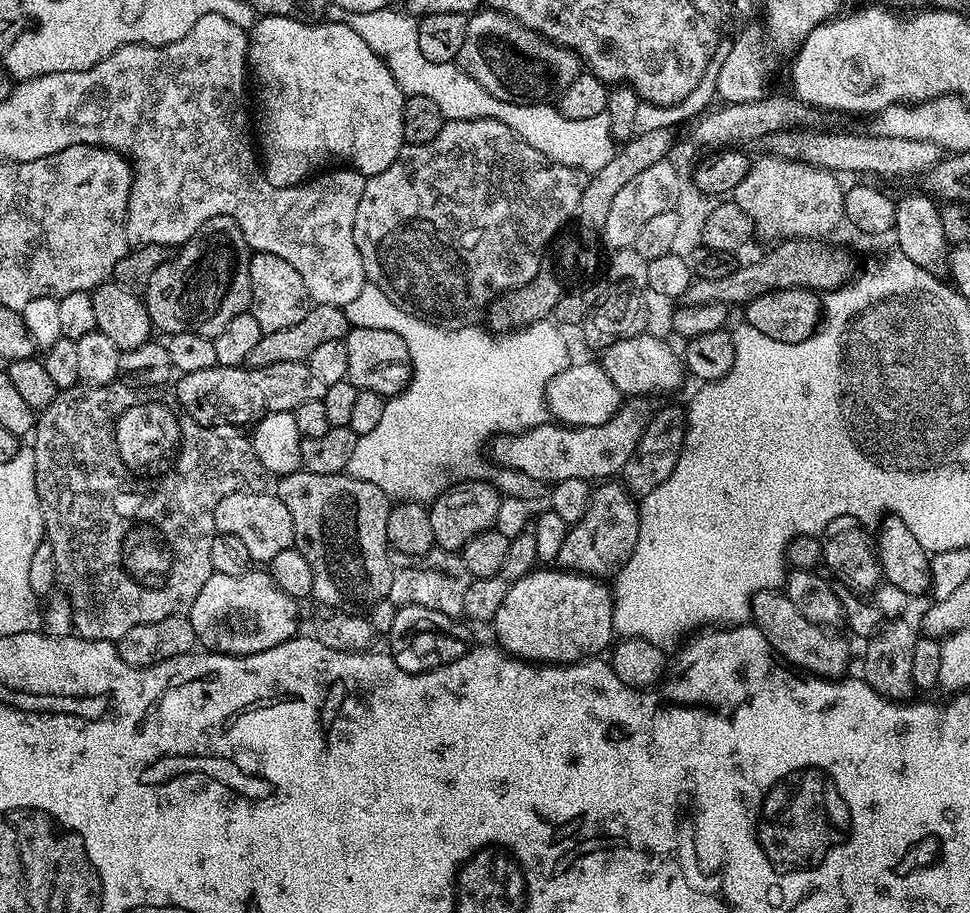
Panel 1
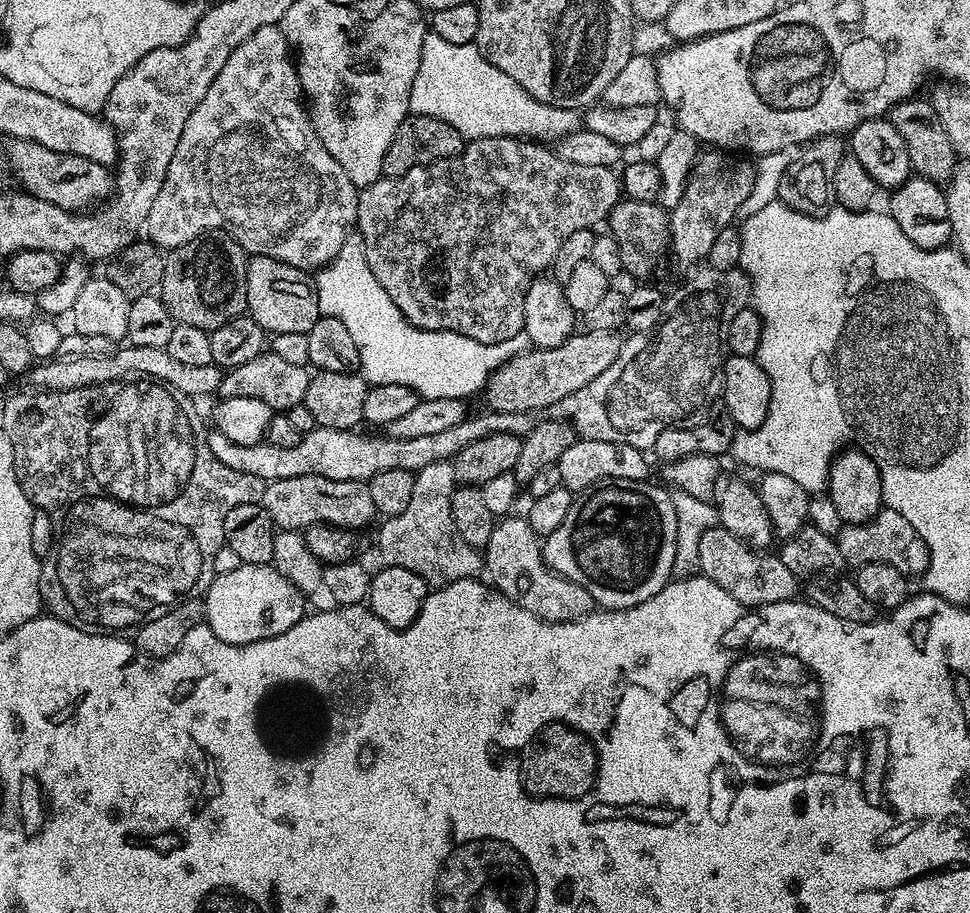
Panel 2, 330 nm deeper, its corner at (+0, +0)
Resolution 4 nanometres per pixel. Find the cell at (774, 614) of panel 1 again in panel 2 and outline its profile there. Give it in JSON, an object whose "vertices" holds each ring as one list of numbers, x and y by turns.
{"vertices":[[719,526,703,529,695,540,699,575,710,578,710,582,718,582,718,586,722,586,722,590,726,590,726,594,730,594,730,598,738,603,754,608,757,604,797,599,798,577,780,561,779,555,751,548,746,542,734,538,730,530]]}

